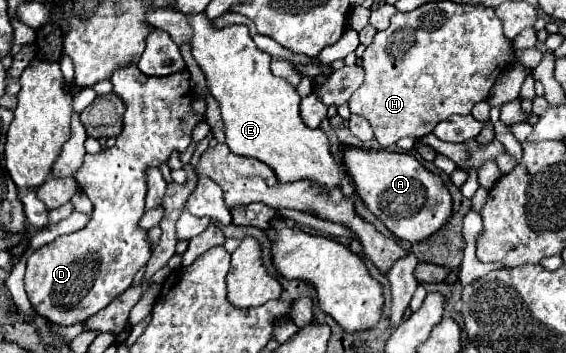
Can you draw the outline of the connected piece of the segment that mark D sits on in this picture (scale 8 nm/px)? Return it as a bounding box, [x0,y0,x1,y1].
[26,64,206,326]

